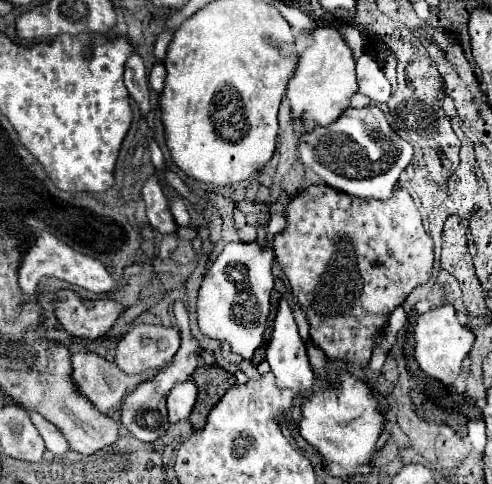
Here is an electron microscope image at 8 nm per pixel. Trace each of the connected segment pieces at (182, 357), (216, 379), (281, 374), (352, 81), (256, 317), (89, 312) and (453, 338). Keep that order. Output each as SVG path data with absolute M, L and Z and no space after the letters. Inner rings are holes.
M178 300L174 304L174 316L176 316L176 324L182 330L182 346L176 352L174 360L170 364L166 364L158 374L152 376L152 380L146 380L142 384L138 384L130 394L126 394L124 402L122 402L122 412L120 412L120 424L138 440L142 442L154 442L158 440L170 426L168 416L166 416L166 396L168 392L182 382L182 378L190 378L190 374L194 372L194 368L198 366L198 352L200 346L194 338L190 338L190 328L188 328L188 310L184 308L184 304Z
M200 366L192 374L194 384L198 386L198 398L194 410L190 414L190 424L194 428L202 428L206 424L206 416L212 406L226 394L230 386L236 384L236 378L226 372L222 366Z
M283 296L280 300L280 310L278 316L274 320L274 332L272 332L272 340L268 344L268 364L276 376L276 384L282 390L292 390L294 394L308 394L314 386L314 372L308 364L308 356L306 356L306 346L302 342L302 338L298 336L298 326L294 322L292 310L290 310L287 299Z
M316 28L314 42L300 54L296 72L288 82L286 96L290 100L292 114L304 114L308 128L312 128L312 124L330 124L332 120L336 120L344 112L344 108L350 106L350 98L358 90L354 68L356 60L342 34L336 28Z
M256 240L230 242L224 246L222 254L212 262L208 272L202 276L196 302L198 326L204 336L228 342L230 350L240 354L242 358L252 358L254 350L262 342L264 332L258 332L258 328L266 328L266 318L270 312L270 292L274 288L272 262L274 252L270 244L260 246ZM266 262L270 262L270 274L264 272L264 278L254 278L262 274L258 270L268 270Z
M60 290L54 304L56 318L64 330L74 338L86 340L98 340L106 336L124 310L110 298L86 300L80 298L74 290Z
M440 306L434 310L428 310L426 314L418 316L414 326L414 358L422 372L426 372L430 378L436 378L444 384L452 384L456 376L460 374L460 364L466 358L466 354L472 348L474 334L462 326L456 318L454 306Z

